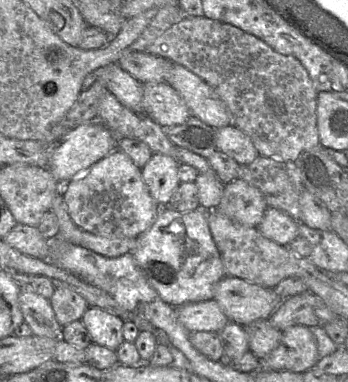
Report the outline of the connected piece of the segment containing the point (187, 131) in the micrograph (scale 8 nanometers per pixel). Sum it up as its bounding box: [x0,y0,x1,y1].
[162,117,217,159]

